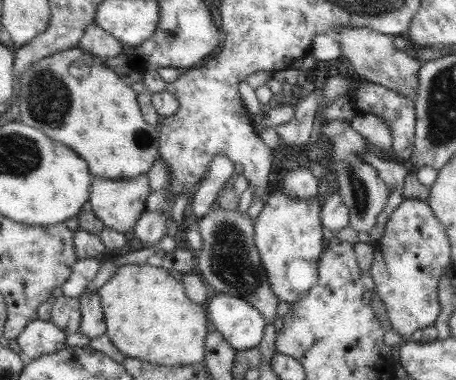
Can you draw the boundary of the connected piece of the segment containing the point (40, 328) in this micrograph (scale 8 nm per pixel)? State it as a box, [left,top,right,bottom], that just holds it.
[16,320,67,360]

